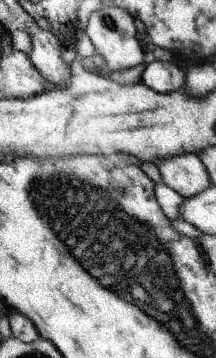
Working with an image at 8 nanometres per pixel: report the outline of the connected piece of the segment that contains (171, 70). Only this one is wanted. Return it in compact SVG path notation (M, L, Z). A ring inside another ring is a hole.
M152 61L141 67L138 84L157 93L182 90L185 71L169 61Z

